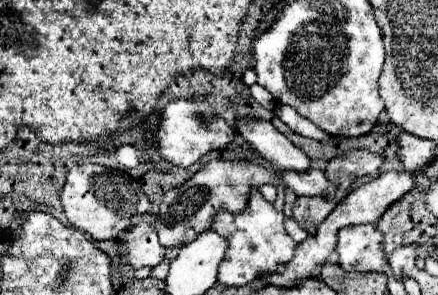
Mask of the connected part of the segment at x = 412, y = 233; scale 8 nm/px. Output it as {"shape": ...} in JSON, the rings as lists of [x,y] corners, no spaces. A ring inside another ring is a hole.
{"shape":[[[414,188],[410,190],[404,198],[400,198],[396,204],[392,204],[386,214],[376,222],[378,230],[384,232],[384,252],[386,256],[392,254],[398,246],[406,246],[406,244],[416,244],[418,242],[418,228],[412,224],[410,220],[410,204],[412,200],[418,196],[420,192]]]}

